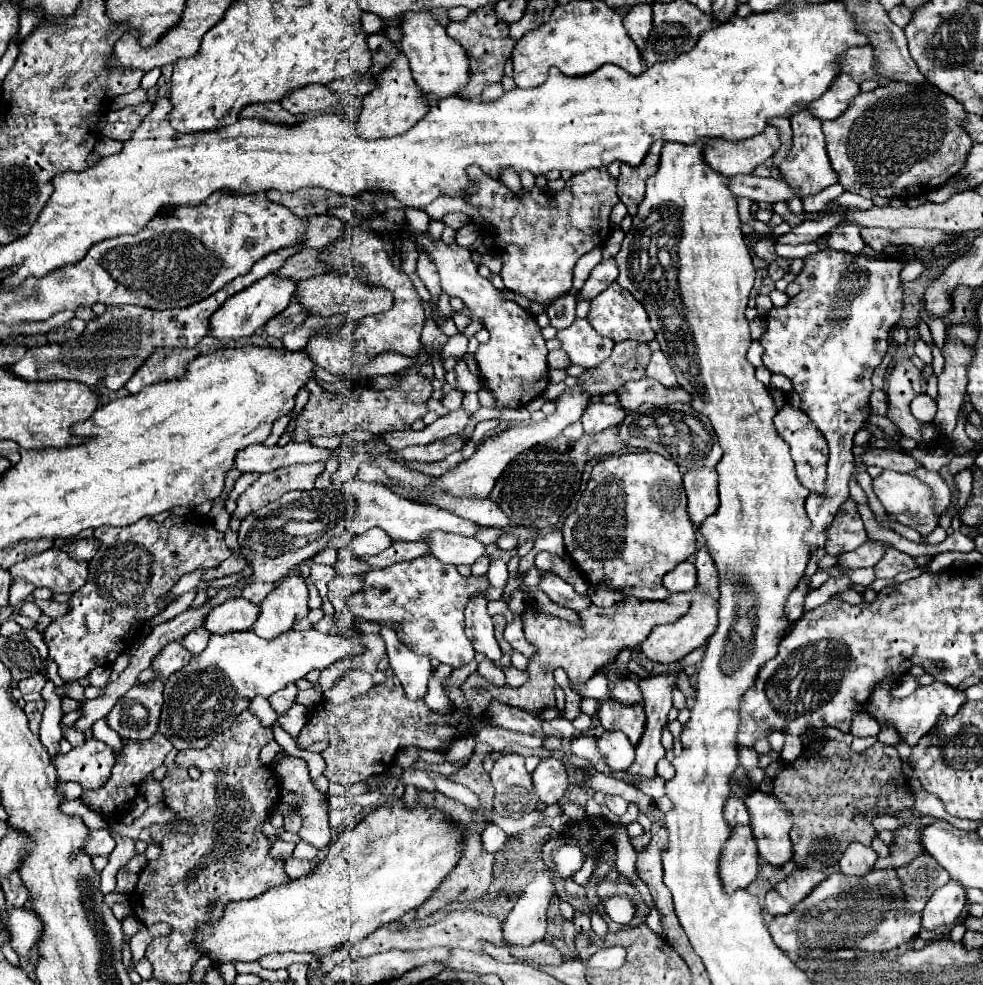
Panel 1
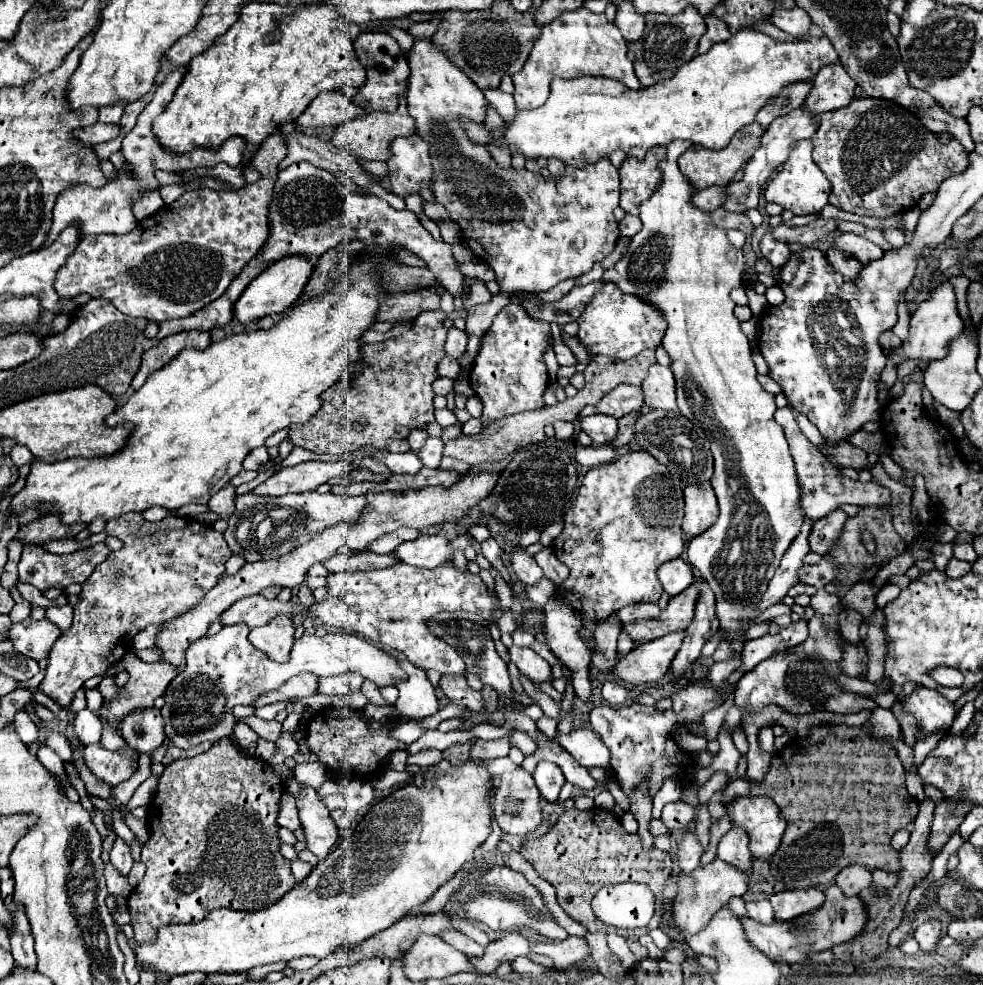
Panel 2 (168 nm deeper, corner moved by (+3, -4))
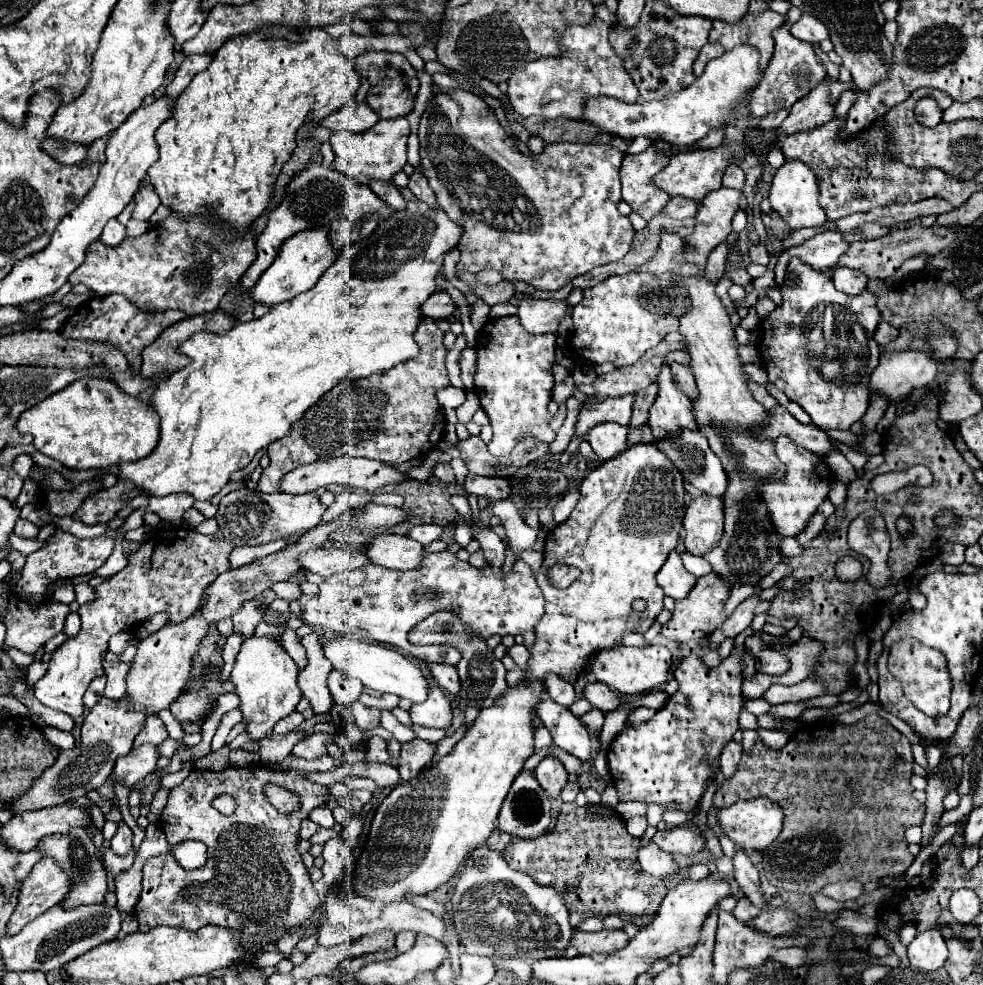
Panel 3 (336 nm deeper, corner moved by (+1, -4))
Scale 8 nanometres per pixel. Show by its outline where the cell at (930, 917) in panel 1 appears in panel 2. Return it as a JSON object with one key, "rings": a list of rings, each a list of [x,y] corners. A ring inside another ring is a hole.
{"rings":[[[931,918],[931,920],[923,922],[923,924],[919,924],[919,926],[915,928],[915,934],[913,934],[913,936],[917,938],[921,950],[931,952],[931,950],[937,946],[941,934],[943,934],[943,924],[941,924],[941,920]]]}

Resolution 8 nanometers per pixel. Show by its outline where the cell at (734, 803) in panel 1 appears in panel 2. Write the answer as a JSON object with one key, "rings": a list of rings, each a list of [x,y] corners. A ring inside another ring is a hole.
{"rings":[[[733,826],[717,846],[717,858],[741,868],[751,870],[751,852],[749,852],[749,836],[743,828]]]}

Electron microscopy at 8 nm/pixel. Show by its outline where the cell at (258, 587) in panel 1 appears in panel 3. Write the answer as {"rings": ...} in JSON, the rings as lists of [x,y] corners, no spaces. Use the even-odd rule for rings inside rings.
{"rings":[[[277,582],[273,586],[273,590],[275,590],[277,598],[283,598],[287,602],[293,602],[293,600],[297,600],[301,596],[301,590],[299,590],[297,582]]]}

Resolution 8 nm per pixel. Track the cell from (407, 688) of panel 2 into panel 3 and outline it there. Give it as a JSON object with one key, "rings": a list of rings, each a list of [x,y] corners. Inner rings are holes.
{"rings":[[[439,686],[431,688],[431,696],[423,704],[413,704],[409,714],[413,724],[427,728],[449,728],[453,720],[451,702],[445,698]]]}

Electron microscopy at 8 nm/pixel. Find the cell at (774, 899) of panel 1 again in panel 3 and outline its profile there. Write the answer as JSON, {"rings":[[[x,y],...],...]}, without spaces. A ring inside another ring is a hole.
{"rings":[[[745,896],[743,898],[739,898],[739,902],[737,902],[737,906],[733,908],[733,912],[731,912],[739,922],[747,922],[747,920],[753,920],[757,914],[759,914],[759,908],[755,908]]]}

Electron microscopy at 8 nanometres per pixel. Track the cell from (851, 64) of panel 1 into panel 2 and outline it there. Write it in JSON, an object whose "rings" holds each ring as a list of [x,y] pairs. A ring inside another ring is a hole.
{"rings":[[[827,64],[815,76],[815,86],[805,98],[803,106],[811,112],[829,112],[847,106],[853,100],[857,82],[847,74],[843,64]]]}

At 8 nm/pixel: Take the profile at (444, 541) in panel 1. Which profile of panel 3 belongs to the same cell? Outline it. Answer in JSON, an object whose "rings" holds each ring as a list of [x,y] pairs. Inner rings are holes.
{"rings":[[[379,534],[375,536],[363,552],[371,564],[393,568],[393,570],[411,570],[417,568],[423,560],[423,546],[409,536],[399,534]]]}

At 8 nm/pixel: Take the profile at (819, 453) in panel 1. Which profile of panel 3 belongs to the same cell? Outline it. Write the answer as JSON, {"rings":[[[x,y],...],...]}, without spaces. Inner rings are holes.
{"rings":[[[781,436],[775,442],[775,454],[785,464],[785,478],[763,484],[759,488],[759,496],[763,496],[763,502],[767,504],[775,530],[781,536],[797,536],[805,528],[807,520],[815,514],[819,504],[827,498],[827,494],[831,490],[829,474],[825,470],[823,458],[811,454],[809,450],[799,448],[797,444],[791,444],[791,440],[787,440],[787,436]]]}

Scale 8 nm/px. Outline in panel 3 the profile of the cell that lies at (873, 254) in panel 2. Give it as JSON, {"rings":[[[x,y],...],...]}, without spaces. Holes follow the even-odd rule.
{"rings":[[[823,232],[823,234],[817,234],[809,240],[805,240],[803,244],[795,246],[795,248],[789,248],[785,250],[781,256],[779,256],[779,264],[777,264],[777,282],[783,280],[783,270],[787,268],[787,264],[793,260],[793,258],[799,258],[803,264],[815,268],[815,270],[827,270],[831,268],[839,256],[847,250],[847,244],[843,238],[841,238],[841,232]]]}

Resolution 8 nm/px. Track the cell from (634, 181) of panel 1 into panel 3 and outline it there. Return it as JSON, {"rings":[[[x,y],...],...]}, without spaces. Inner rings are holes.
{"rings":[[[647,148],[641,154],[627,154],[621,164],[621,186],[623,186],[623,200],[643,218],[651,220],[657,216],[667,204],[665,192],[659,192],[655,184],[651,184],[653,176],[665,168],[669,156],[655,152],[655,148]]]}

